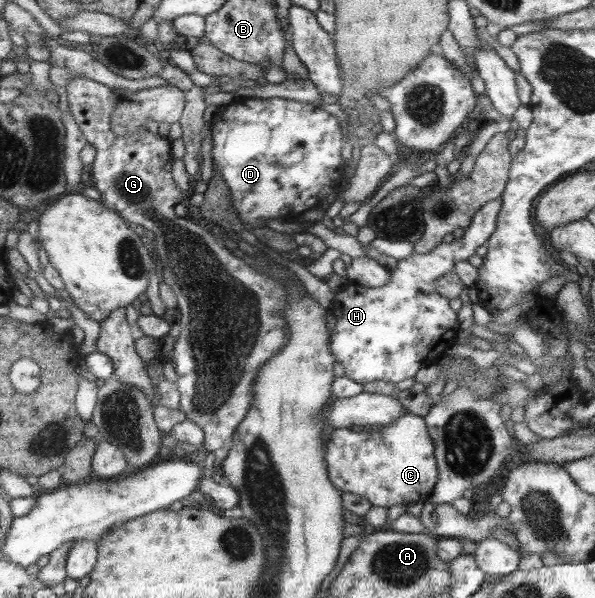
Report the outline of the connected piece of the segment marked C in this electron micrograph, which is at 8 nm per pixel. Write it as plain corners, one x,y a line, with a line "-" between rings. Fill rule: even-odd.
404,412
376,432
338,428
332,429
327,437
324,460
328,478
338,490
357,494
366,498
371,506
382,508
424,503
430,496
436,482
436,463
432,439
422,417

